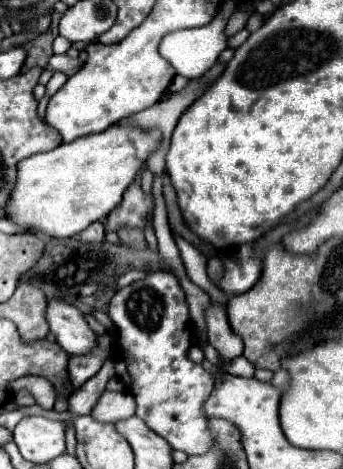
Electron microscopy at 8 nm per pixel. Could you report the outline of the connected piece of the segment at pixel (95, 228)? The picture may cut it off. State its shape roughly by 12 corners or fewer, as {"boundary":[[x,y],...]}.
{"boundary":[[101,220],[93,222],[81,238],[87,242],[101,242],[105,226]]}

